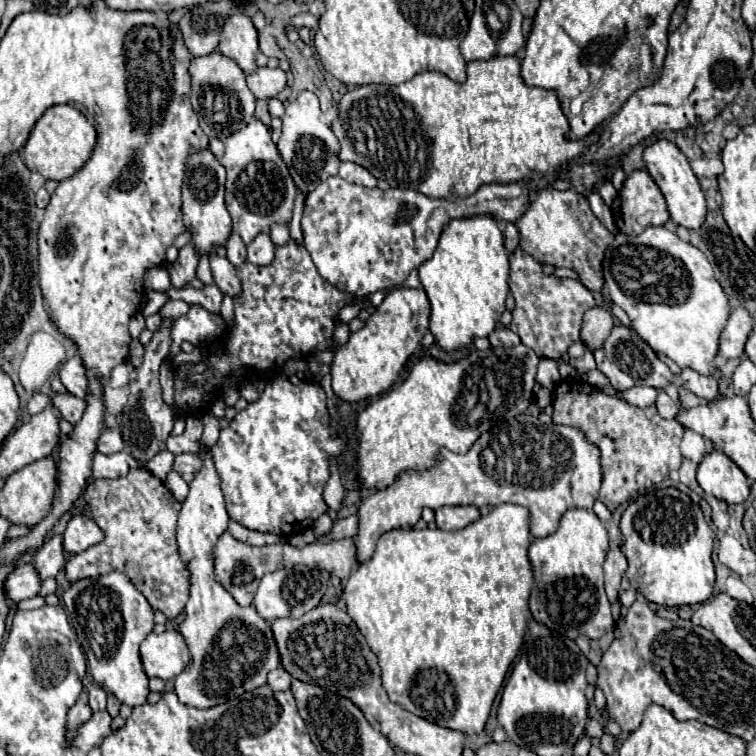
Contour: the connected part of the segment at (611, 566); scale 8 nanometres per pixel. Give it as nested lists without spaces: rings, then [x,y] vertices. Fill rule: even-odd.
[[[620,547],[610,549],[608,555],[606,555],[606,561],[604,561],[604,577],[606,577],[606,593],[608,593],[608,599],[612,603],[618,599],[620,581],[622,581],[622,575],[624,575],[626,567],[628,567],[626,557],[620,551]]]

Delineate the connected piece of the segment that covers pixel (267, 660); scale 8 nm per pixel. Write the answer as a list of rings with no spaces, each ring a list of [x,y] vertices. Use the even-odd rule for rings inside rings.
[[[210,449],[200,453],[200,457],[202,467],[190,483],[190,493],[182,503],[178,517],[178,547],[192,573],[186,619],[180,623],[178,631],[188,643],[192,661],[176,677],[174,691],[184,705],[208,709],[266,685],[266,675],[280,665],[280,655],[276,653],[276,643],[268,623],[256,613],[256,609],[252,605],[238,605],[234,597],[214,581],[212,549],[218,537],[228,529],[230,517],[224,507],[224,495],[220,491]]]

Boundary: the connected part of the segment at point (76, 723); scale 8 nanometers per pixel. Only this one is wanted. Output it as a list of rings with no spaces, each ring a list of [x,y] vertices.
[[[84,687],[82,693],[80,693],[80,697],[78,697],[78,701],[76,701],[76,705],[68,711],[68,731],[70,731],[70,737],[74,735],[74,731],[76,731],[84,721],[90,719],[90,715],[92,715],[92,711],[90,711],[90,707],[88,707],[88,689]]]

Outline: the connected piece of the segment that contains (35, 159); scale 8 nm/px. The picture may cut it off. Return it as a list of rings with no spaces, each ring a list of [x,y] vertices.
[[[54,105],[32,127],[30,137],[24,145],[24,163],[30,171],[36,171],[46,179],[62,181],[72,177],[72,173],[76,173],[84,165],[84,161],[88,161],[94,145],[96,131],[88,123],[84,113],[74,105]]]

